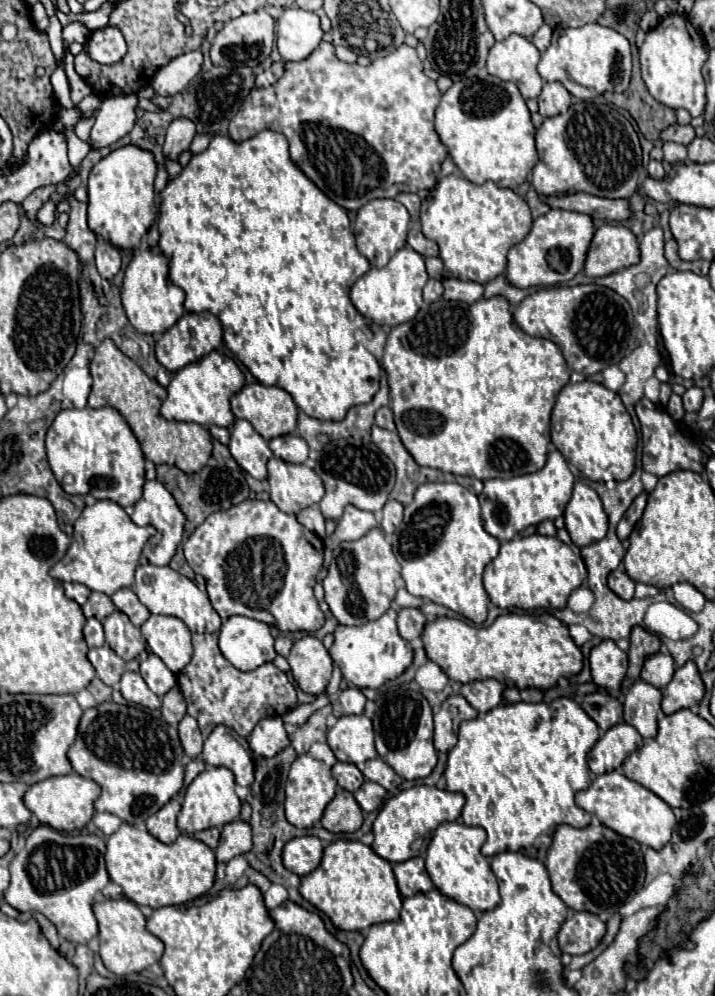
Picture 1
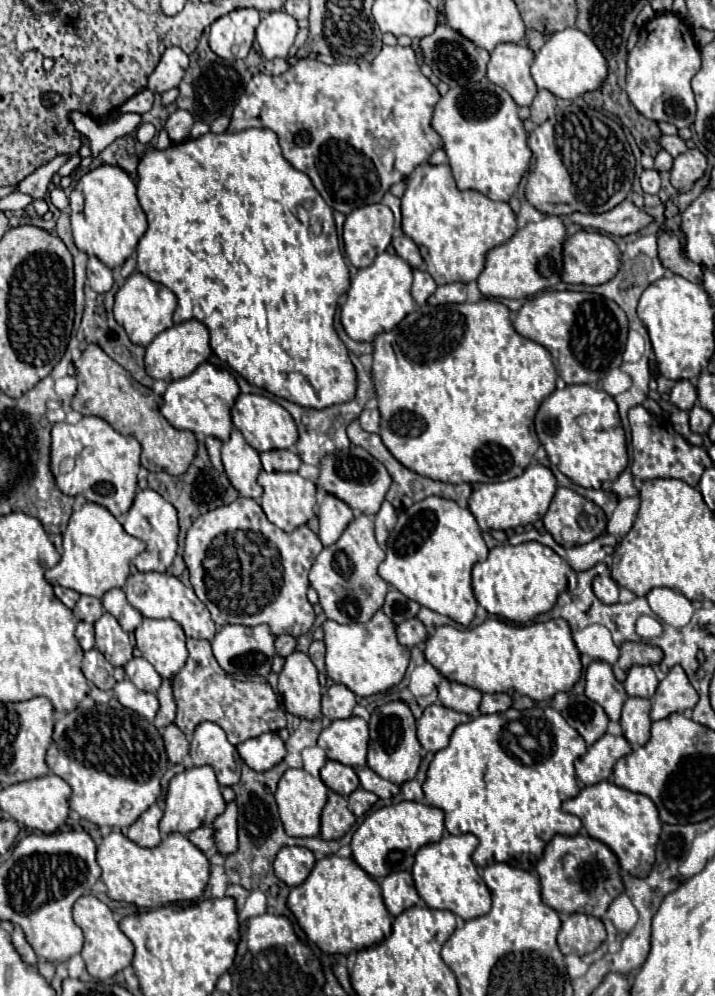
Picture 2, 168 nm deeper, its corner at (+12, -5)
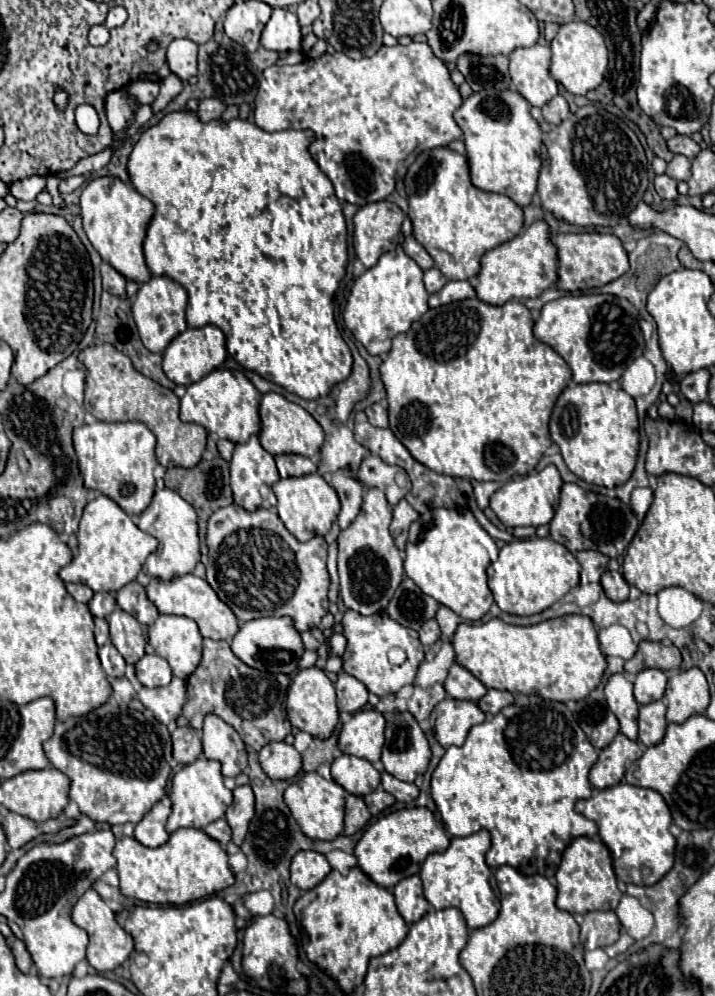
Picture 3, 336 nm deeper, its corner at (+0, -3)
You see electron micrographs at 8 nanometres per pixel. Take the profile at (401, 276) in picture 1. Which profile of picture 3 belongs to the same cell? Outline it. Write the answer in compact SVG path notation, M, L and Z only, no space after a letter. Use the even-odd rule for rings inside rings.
M397 245L393 251L383 253L375 267L355 279L343 319L371 355L381 355L391 349L391 339L395 335L407 333L411 323L419 321L427 313L427 299L429 293L423 287L421 267L405 255L401 245Z

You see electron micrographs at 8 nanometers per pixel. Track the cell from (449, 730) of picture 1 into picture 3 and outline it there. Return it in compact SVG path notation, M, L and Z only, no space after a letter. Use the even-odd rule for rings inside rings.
M451 697L439 703L431 713L431 727L435 739L445 749L451 745L463 745L469 729L483 721L485 721L485 713L479 711L477 703L457 701Z

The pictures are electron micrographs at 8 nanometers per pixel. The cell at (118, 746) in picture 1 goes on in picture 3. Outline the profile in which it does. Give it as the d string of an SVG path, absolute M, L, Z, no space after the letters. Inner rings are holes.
M103 703L83 717L69 717L59 721L55 725L53 737L43 743L43 749L51 765L71 779L69 799L79 805L81 813L97 823L139 823L147 811L151 811L151 807L165 795L171 773L171 735L163 723L157 719L147 719L141 711Z

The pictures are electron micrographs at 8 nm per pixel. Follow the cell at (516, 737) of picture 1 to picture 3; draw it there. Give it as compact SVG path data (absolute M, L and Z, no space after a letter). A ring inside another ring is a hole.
M549 701L549 703L543 703L543 705L537 705L537 707L529 707L529 709L519 709L513 717L505 717L503 713L499 715L493 715L489 717L487 721L479 723L479 725L473 725L465 743L461 747L449 747L443 755L443 759L439 761L437 769L433 771L433 777L431 777L431 797L441 813L441 819L443 819L443 825L447 827L447 831L455 837L465 837L467 833L475 833L479 831L481 827L487 829L491 833L491 849L487 851L487 865L489 867L501 867L501 865L511 865L515 869L519 869L521 873L527 873L527 875L533 875L533 873L539 873L539 875L545 875L549 881L555 881L555 871L559 867L559 861L561 861L561 853L563 849L567 847L569 841L573 841L575 837L595 837L597 835L597 825L593 821L589 821L587 817L579 815L573 807L575 807L575 801L577 799L583 799L583 797L591 797L591 783L587 779L589 775L589 769L591 765L597 761L597 751L595 747L589 743L589 739L583 735L583 729L579 727L579 723L575 723L575 717L573 713L563 705L563 703L557 703L557 701Z

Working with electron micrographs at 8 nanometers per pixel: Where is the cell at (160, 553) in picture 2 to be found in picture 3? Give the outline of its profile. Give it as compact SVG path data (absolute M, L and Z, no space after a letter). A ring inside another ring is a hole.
M171 489L155 491L153 501L149 507L139 515L137 527L149 535L153 535L159 541L159 547L155 553L147 557L147 571L153 577L159 579L173 579L179 575L187 575L195 569L199 563L199 535L197 535L197 513L193 505L189 505L185 499L181 499Z

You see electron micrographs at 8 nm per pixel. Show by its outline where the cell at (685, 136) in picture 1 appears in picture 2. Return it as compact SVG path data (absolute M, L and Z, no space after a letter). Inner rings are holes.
M661 135L659 143L661 143L661 147L663 147L667 153L671 153L673 157L677 157L677 155L681 155L681 153L687 151L685 141L683 141L681 137L677 137L677 135Z

